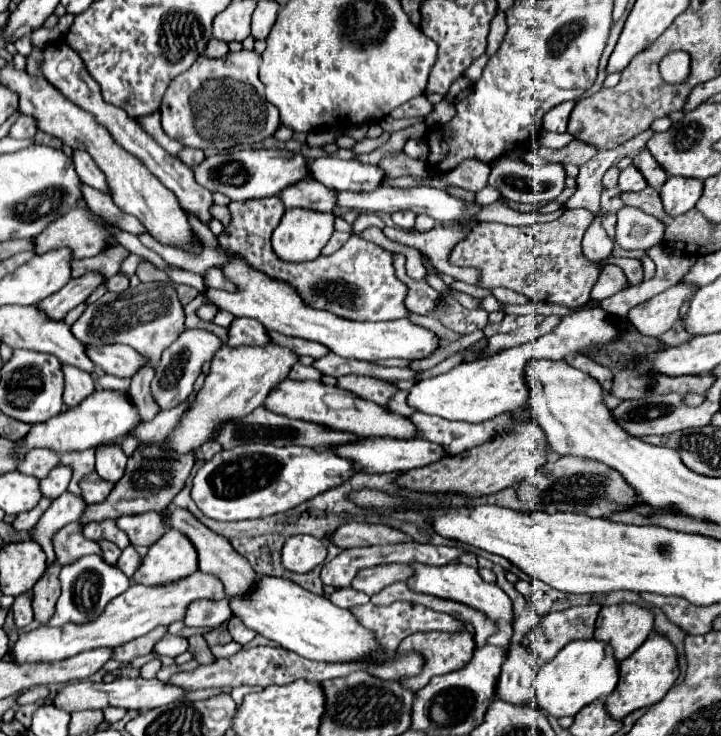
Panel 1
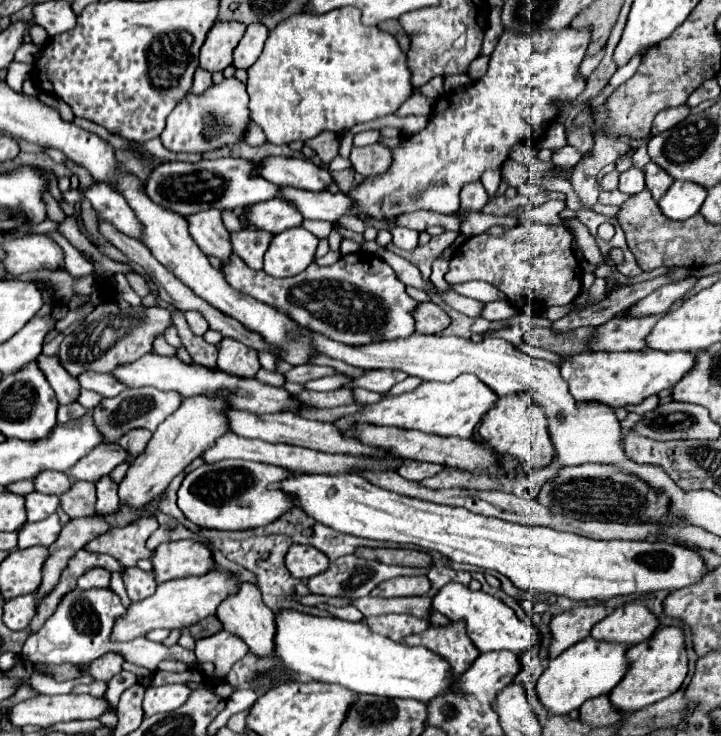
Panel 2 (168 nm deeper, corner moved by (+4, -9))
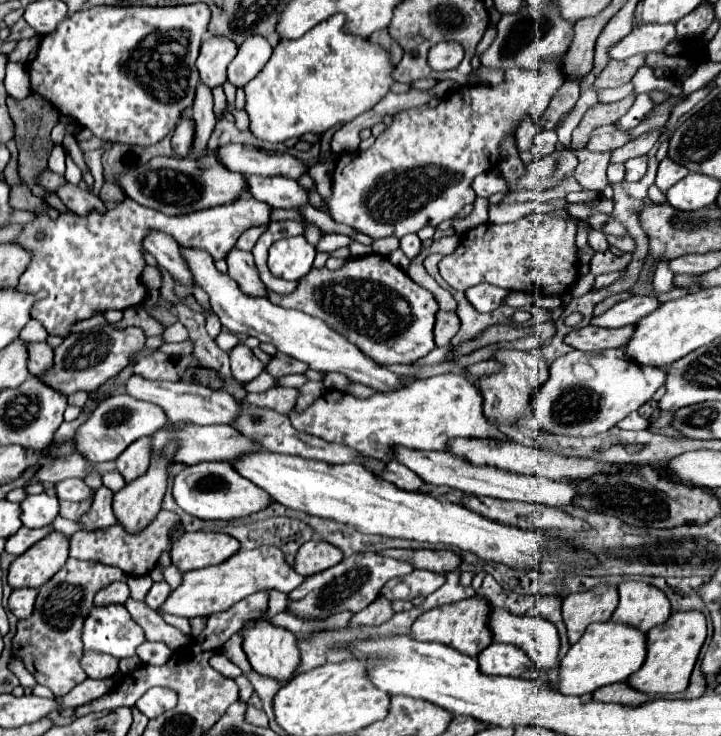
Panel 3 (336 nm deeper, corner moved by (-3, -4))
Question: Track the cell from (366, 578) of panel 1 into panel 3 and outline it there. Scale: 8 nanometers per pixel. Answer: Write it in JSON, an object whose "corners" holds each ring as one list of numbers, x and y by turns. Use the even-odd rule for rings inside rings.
{"corners":[[415,569,413,573,399,577,399,579,391,579,383,591,381,597,395,601,395,599,403,599,403,601,411,601,415,597,427,597,433,591,437,591,441,585,445,583,445,575,441,573,433,573,433,571,423,571,423,569]]}

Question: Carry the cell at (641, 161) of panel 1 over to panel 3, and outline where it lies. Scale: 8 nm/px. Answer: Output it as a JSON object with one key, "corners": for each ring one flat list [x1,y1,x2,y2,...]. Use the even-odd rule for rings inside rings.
{"corners":[[665,157,661,163,659,163,659,171,657,171,657,179,655,179,655,185,665,193,671,185,675,185,679,179,683,179,689,171,683,167,683,165,677,165,673,163,669,157]]}

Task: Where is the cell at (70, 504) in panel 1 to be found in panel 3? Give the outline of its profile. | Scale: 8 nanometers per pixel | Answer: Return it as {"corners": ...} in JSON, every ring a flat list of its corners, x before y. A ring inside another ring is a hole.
{"corners":[[21,527,15,535,11,535,11,539,7,539,5,543,5,553,11,553,11,555,21,555,25,553,33,543,41,541,49,531,53,531,53,527,41,527,41,529,27,529,27,527]]}

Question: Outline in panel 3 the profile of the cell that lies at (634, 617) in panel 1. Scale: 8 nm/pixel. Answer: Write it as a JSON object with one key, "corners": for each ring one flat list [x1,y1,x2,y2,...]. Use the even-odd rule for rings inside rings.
{"corners":[[643,581,619,583,619,605,613,611,615,623,635,625,647,633,655,625,663,625,671,615,669,599,657,587]]}

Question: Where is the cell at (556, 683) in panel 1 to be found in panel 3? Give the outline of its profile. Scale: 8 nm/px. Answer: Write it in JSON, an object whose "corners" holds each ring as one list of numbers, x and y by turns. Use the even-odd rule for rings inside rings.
{"corners":[[591,623,581,639,571,645,567,655,559,663,557,687,563,695,587,695,595,689,611,683,625,681,633,675,645,661,647,655,647,637,643,631,623,623]]}

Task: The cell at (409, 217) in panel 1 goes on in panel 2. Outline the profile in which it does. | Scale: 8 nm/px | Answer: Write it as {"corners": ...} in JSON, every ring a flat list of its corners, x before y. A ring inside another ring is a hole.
{"corners":[[394,226,392,230,392,242,402,250,414,250,418,246,418,232,402,226]]}

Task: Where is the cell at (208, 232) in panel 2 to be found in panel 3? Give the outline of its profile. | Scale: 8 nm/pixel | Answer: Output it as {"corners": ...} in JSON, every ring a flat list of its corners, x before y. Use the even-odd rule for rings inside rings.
{"corners":[[231,251,227,255,227,265,229,265,229,277,237,281,239,289,249,295,249,297,269,297,269,291,265,289,265,283,259,279,257,267,253,263,253,255,245,251]]}

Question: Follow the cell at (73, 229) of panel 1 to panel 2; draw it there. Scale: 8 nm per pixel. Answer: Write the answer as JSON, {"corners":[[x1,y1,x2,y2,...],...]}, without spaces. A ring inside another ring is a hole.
{"corners":[[28,234,4,244,4,266,10,274,22,276,34,270,58,270,64,264,64,250,46,234]]}

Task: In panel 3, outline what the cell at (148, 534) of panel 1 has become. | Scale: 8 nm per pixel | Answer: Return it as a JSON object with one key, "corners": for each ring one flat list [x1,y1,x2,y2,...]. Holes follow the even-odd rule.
{"corners":[[161,511,155,517,155,523,151,523,151,527,147,527,147,531,143,531,143,535,125,535,123,527,115,525,109,527,107,531,77,531,71,537,71,551,69,557,81,559,81,561,95,561,95,563,103,563,103,565,111,565,111,567,119,567,123,573,139,577,139,575,147,575,153,571,153,567,157,565,161,553,171,549,171,529,179,523,179,515,171,513,171,511]]}

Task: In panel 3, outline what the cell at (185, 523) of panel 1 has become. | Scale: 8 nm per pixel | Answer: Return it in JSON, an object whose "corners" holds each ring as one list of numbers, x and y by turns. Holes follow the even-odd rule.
{"corners":[[257,619,255,623,249,623,247,627,243,627,243,649,247,653,247,659,251,663,251,667,269,679,275,679,279,685,285,685,291,681,291,677,295,675,295,671,299,669,301,663,301,653,297,647,297,639,287,631,287,629,279,629,279,627,271,627,271,623]]}

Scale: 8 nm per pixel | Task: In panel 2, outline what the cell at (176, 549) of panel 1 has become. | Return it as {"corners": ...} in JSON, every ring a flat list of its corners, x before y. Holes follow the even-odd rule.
{"corners":[[176,540,160,544,150,560,152,574,158,584,186,576,200,576,212,568,210,550,198,540]]}

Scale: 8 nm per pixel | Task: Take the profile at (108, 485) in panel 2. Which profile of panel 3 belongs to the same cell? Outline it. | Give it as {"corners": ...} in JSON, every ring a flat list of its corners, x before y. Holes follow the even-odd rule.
{"corners":[[101,487,95,493,91,509,79,517,83,531,99,531,99,529,107,529,117,523,113,511,111,511,111,499,113,499,113,491,109,491,107,487]]}

